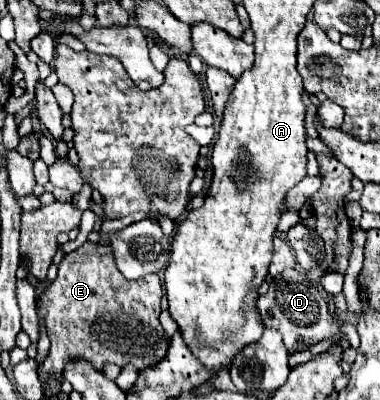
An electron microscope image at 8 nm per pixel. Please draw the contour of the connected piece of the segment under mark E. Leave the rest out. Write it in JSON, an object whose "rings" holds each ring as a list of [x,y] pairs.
{"rings":[[[85,241],[77,251],[65,255],[59,263],[57,279],[39,299],[51,339],[49,355],[39,367],[41,381],[45,383],[51,375],[61,379],[63,365],[73,361],[73,357],[85,357],[99,369],[107,363],[119,367],[131,363],[137,371],[157,365],[167,353],[167,343],[171,343],[159,323],[161,295],[159,275],[153,273],[137,281],[127,281],[119,273],[107,245]]]}

